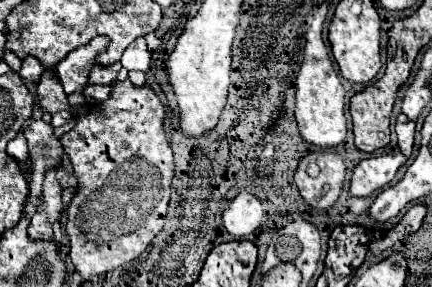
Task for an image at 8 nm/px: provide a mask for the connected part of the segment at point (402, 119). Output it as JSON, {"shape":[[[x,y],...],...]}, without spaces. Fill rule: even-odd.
{"shape":[[[404,114],[396,116],[396,136],[398,136],[398,150],[404,156],[410,156],[414,144],[414,122],[408,120]]]}

